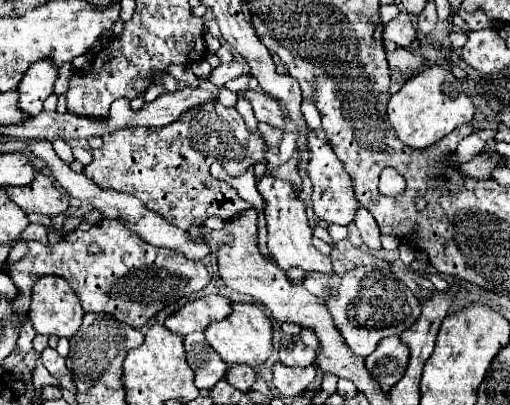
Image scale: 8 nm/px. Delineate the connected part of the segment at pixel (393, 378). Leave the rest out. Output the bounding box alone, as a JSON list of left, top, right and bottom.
[366,337,408,387]

